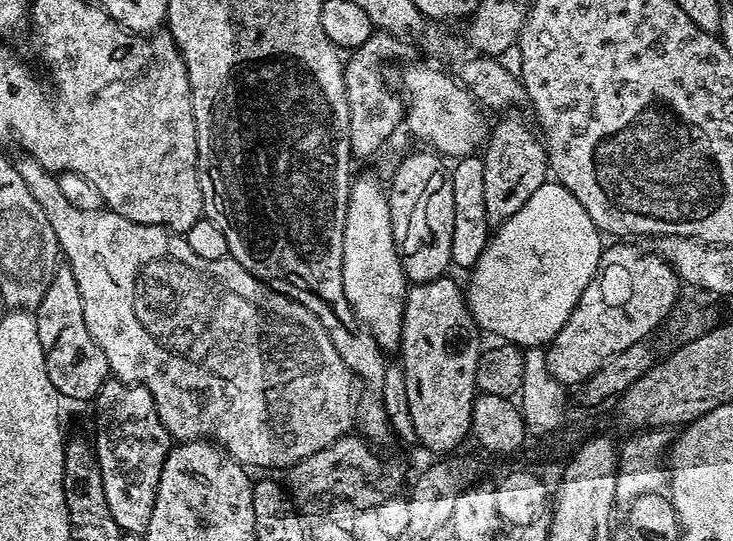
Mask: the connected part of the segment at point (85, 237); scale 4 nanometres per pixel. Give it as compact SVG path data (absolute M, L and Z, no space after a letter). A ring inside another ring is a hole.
M24 158L24 161L19 161L18 167L22 182L26 182L30 194L34 194L34 202L42 206L42 214L46 214L46 219L54 230L66 266L74 274L74 282L78 284L78 294L82 294L82 314L86 318L86 330L90 330L90 338L94 338L102 354L106 354L109 373L124 384L140 384L152 395L154 406L158 410L158 418L173 441L211 442L226 452L231 460L244 465L248 470L253 470L252 468L288 470L299 460L304 460L310 454L335 444L347 433L344 431L347 430L348 423L351 425L354 420L354 396L352 400L354 377L342 362L342 358L338 358L338 350L334 350L334 342L330 342L328 335L322 331L316 319L303 306L278 294L273 288L267 288L236 260L198 258L198 254L190 250L188 241L183 235L173 234L167 228L135 224L111 210L94 214L74 210L74 206L70 206L70 202L62 198L59 179L43 168L37 160Z

